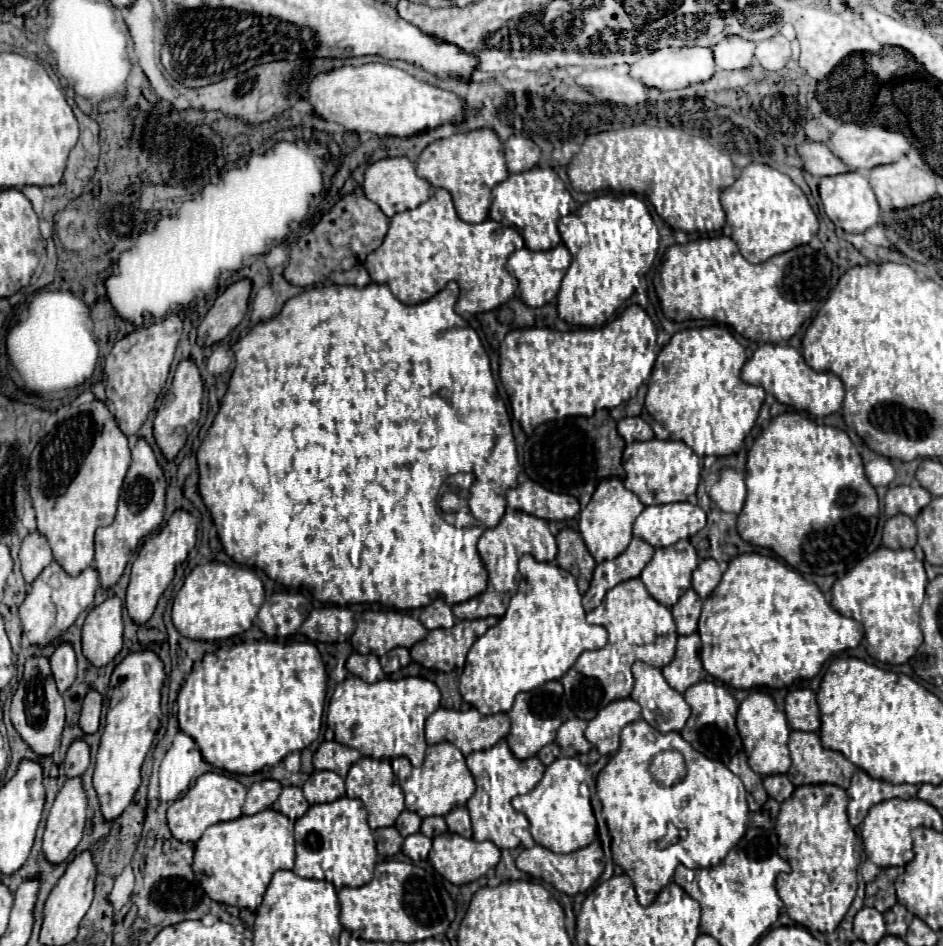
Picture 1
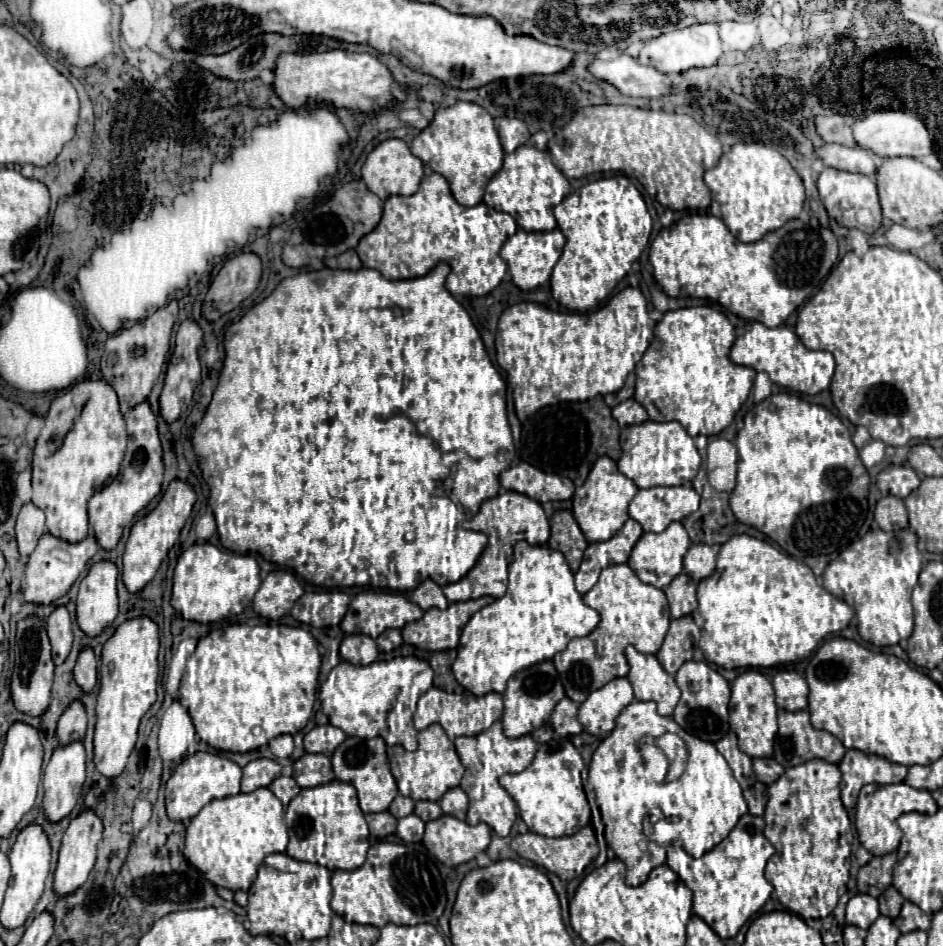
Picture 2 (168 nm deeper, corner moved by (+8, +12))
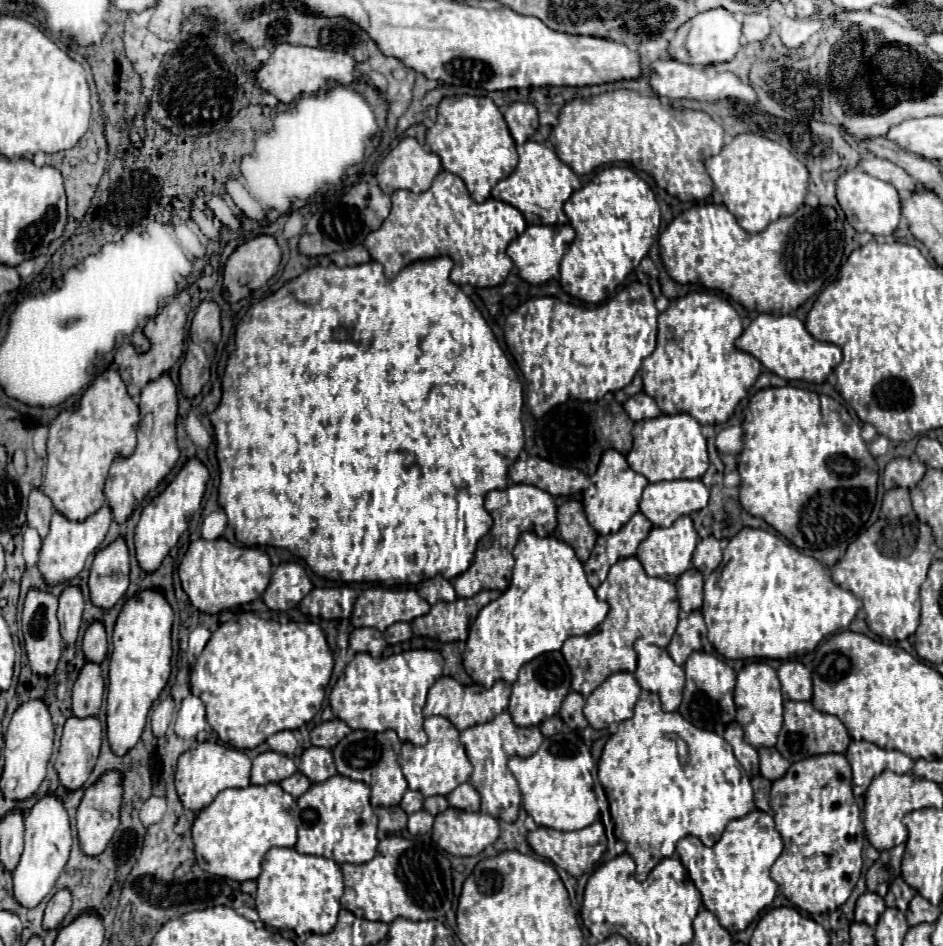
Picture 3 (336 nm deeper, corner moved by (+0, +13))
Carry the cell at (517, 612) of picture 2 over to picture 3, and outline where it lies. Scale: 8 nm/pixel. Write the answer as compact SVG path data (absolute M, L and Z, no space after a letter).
M522 532L514 558L516 566L508 590L480 610L466 640L464 668L476 684L486 688L496 680L512 684L526 662L544 652L560 650L570 636L590 634L608 614L608 604L596 598L582 562L564 540Z

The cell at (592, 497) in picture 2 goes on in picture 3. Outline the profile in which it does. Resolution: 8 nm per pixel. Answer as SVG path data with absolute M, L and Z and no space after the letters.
M606 450L602 454L596 474L590 478L590 486L584 490L584 510L586 510L590 526L598 534L618 532L638 512L640 496L642 496L642 490L646 488L646 484L648 484L648 480L628 466L624 454L620 454L616 450Z

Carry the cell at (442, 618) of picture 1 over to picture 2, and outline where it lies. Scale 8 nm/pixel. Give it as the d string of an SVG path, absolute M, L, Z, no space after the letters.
M424 581L420 587L416 587L410 595L410 601L416 603L422 611L428 611L432 607L438 607L438 609L444 609L448 607L449 603L442 593L442 589L434 583L434 581Z

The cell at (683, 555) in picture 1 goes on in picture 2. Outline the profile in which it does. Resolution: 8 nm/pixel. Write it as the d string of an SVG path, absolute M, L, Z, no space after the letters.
M670 523L666 531L662 533L644 533L636 547L632 549L632 555L628 559L628 565L636 571L638 579L652 585L652 587L666 587L676 575L682 573L682 557L684 553L688 551L690 547L690 539L688 539L688 533L686 529L682 527L682 523Z

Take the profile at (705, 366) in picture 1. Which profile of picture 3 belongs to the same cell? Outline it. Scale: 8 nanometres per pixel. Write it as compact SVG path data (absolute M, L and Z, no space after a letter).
M692 292L670 302L670 306L658 314L658 344L656 350L642 362L640 374L644 380L644 392L656 400L664 414L686 412L700 424L726 422L736 404L748 396L748 390L762 372L762 364L748 352L734 346L742 334L742 320L732 304L714 292Z

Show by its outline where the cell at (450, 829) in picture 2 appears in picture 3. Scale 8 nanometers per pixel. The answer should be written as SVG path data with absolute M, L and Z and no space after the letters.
M456 808L440 812L432 828L432 840L454 856L476 856L494 844L498 834L500 824L494 816Z

